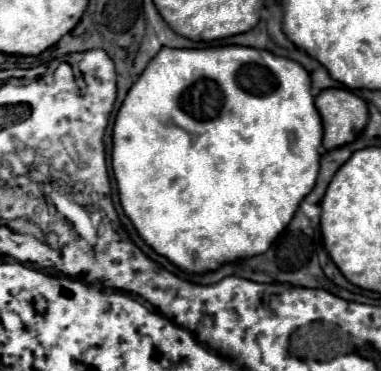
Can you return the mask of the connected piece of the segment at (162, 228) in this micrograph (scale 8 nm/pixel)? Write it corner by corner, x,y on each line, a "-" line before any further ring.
223,45
223,47
205,47
205,49
171,49
161,47
161,51
147,63
145,71
131,85
113,125
113,151
111,165
113,175
119,187
119,199
125,215
131,219
139,237
155,249
155,253
167,257
175,267
185,273
207,273
215,271
225,263
247,259
265,253
271,243
283,233
283,229
293,219
299,203
315,187
319,173
319,151
321,151
323,127
319,113
313,105
311,95
311,77
309,73
293,59
273,55
271,51
261,51
241,45

